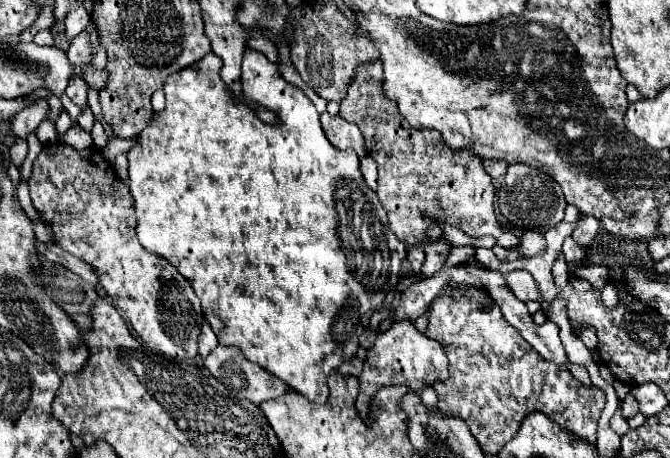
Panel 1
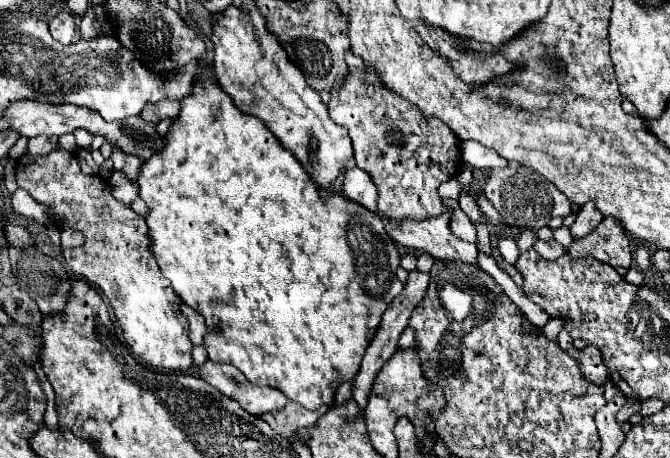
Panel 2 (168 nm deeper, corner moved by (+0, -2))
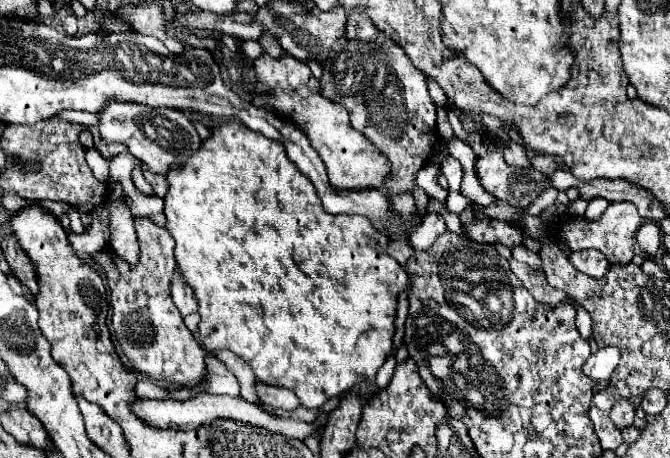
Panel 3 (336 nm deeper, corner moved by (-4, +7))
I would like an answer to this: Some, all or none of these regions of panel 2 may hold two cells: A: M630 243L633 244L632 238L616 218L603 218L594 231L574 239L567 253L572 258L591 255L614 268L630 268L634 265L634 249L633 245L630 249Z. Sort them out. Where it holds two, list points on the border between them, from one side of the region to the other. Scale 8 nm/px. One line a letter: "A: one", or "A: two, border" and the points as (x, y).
A: one

